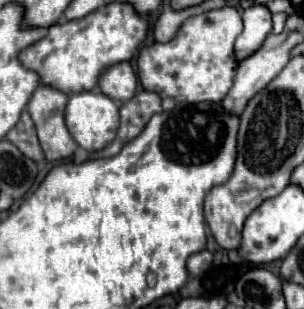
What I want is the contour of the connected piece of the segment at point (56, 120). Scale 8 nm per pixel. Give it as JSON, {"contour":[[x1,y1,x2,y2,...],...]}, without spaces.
{"contour":[[42,84,28,104,28,112,36,124,42,150,50,162,70,158,78,148,64,122,66,102,68,94]]}

